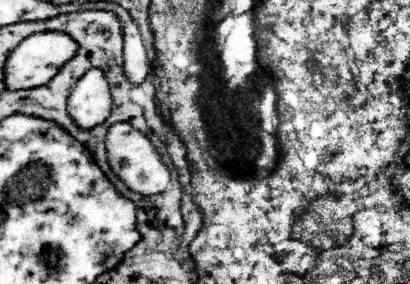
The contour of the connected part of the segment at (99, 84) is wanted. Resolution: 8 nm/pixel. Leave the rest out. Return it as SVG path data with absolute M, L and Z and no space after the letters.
M90 68L74 86L68 98L68 114L80 128L102 124L112 110L112 96L102 68Z

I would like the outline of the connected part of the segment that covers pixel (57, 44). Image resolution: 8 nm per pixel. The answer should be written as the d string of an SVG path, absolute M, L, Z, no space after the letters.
M46 30L46 32L34 32L28 38L24 38L18 48L12 52L6 64L6 84L8 88L36 88L46 82L50 82L58 70L72 60L78 54L78 42L66 34L66 32L56 32L56 30Z

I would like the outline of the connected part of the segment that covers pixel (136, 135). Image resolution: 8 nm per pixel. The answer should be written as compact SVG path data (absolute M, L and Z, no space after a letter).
M116 122L108 130L106 144L108 144L108 160L112 170L126 182L130 190L140 192L144 196L160 194L166 190L166 186L170 184L170 170L146 134L142 134L128 122Z

